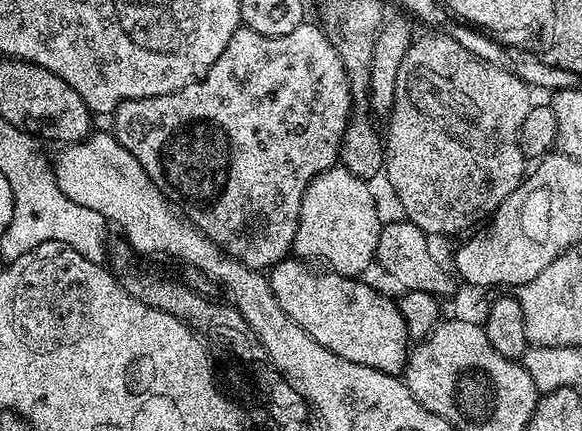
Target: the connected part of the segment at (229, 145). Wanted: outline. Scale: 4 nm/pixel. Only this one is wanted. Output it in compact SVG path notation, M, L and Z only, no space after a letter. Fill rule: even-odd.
M304 23L289 35L275 37L260 35L251 29L239 27L232 35L232 39L228 39L228 47L220 51L220 59L216 59L216 63L212 63L212 67L196 83L166 95L128 99L120 103L112 114L112 120L114 120L112 134L139 160L140 166L147 172L148 178L163 196L180 210L191 225L212 243L216 243L216 247L220 247L225 256L236 259L250 269L266 271L277 265L279 261L287 260L291 256L304 191L310 186L312 179L316 179L324 171L335 168L338 152L342 146L342 136L346 130L346 124L350 122L351 112L350 84L348 75L344 71L344 63L321 24Z

